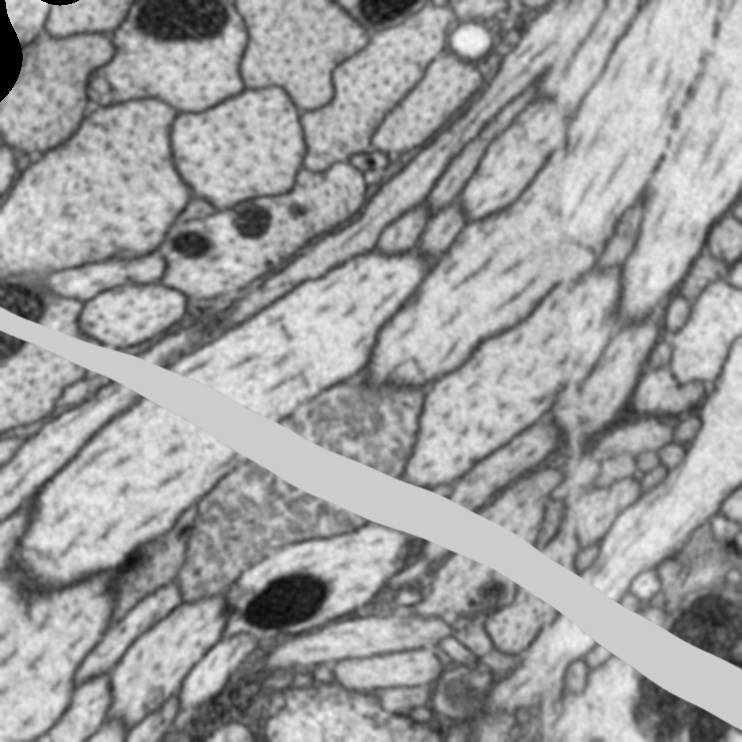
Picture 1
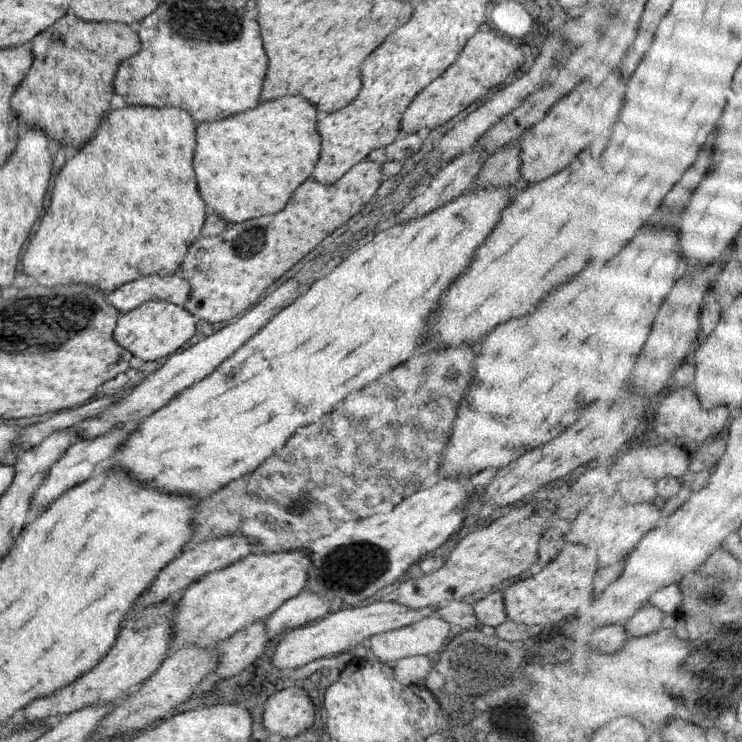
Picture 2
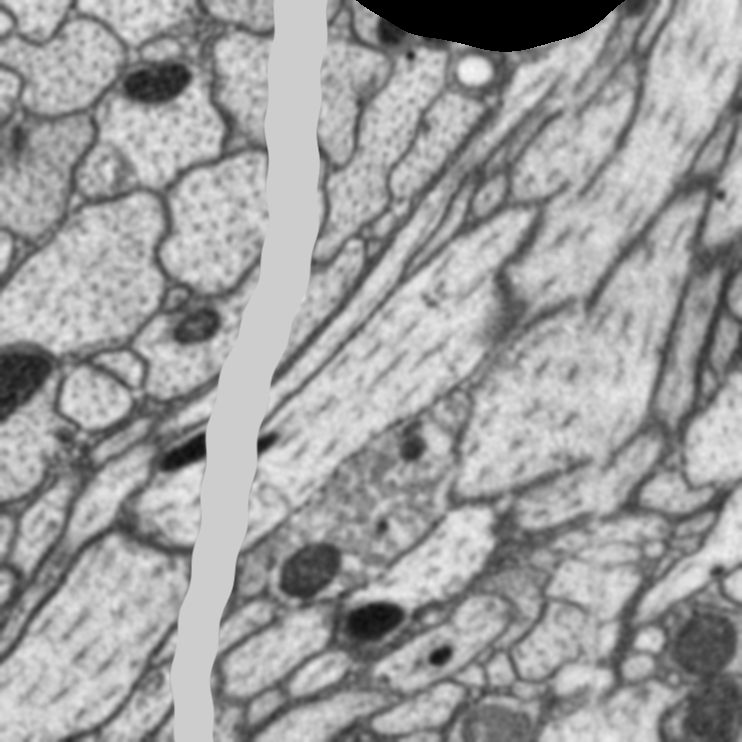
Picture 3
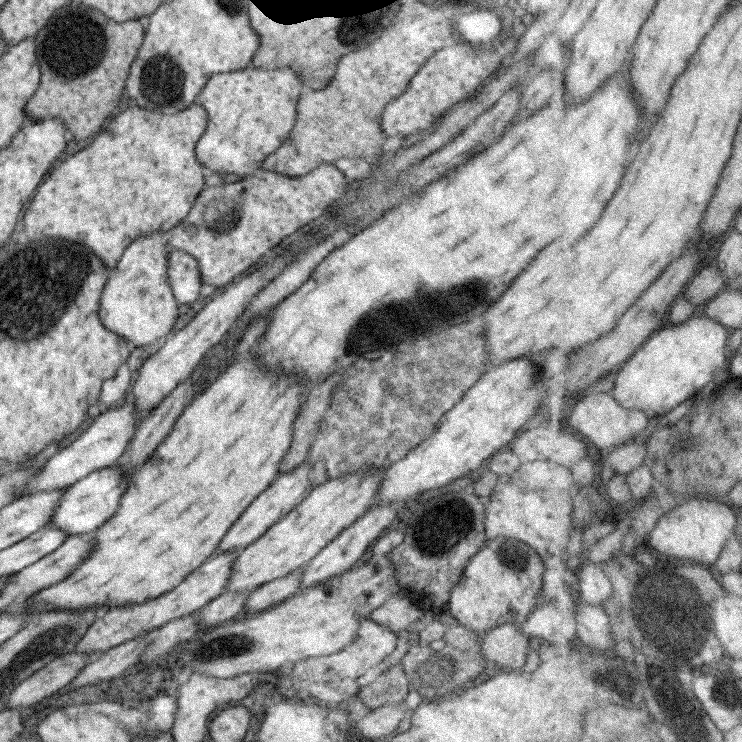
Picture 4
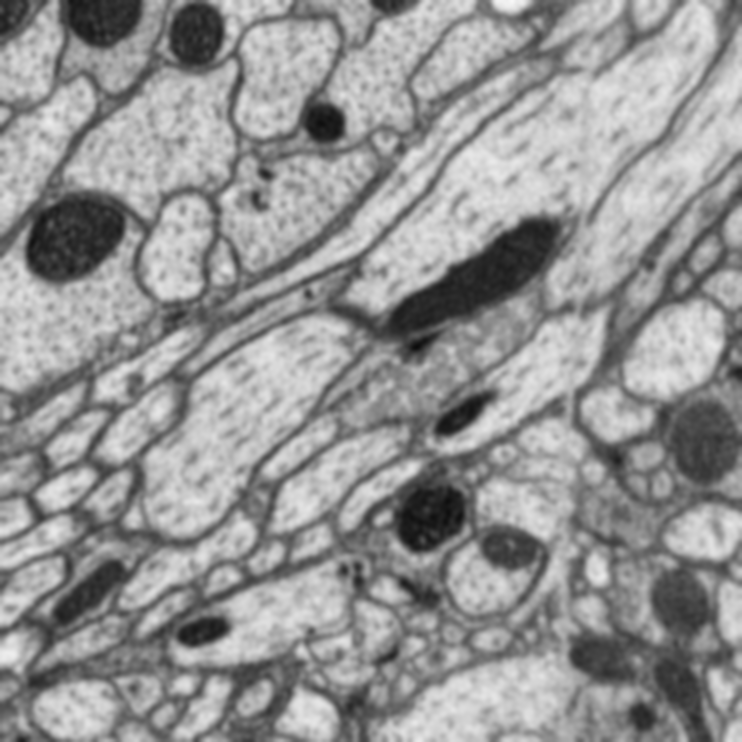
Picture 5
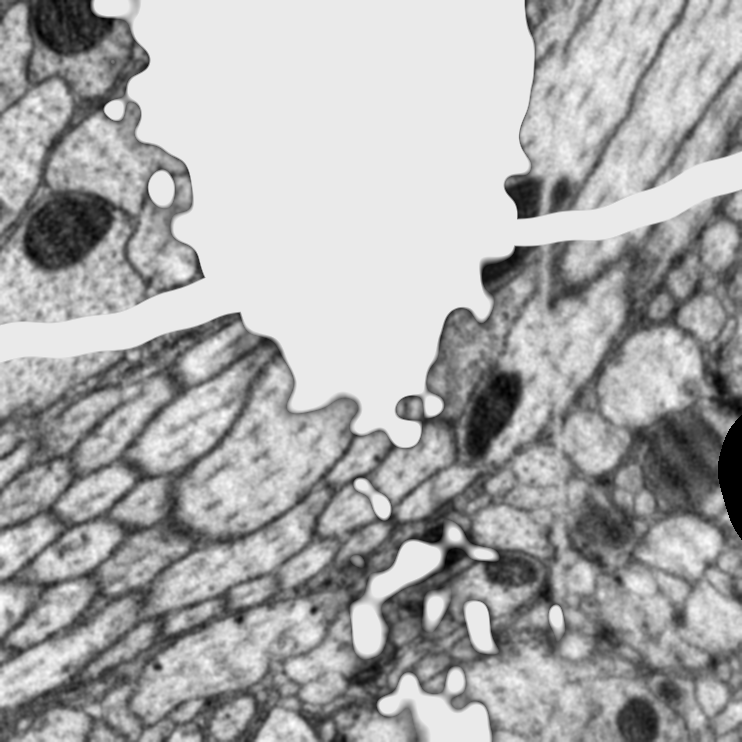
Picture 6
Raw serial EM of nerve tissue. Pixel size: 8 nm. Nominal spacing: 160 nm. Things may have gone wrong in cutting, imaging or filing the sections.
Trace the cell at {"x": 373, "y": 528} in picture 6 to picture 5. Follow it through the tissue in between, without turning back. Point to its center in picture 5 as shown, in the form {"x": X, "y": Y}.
{"x": 304, "y": 546}

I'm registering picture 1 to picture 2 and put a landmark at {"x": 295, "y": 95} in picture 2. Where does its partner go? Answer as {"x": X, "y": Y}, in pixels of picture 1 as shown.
{"x": 274, "y": 78}

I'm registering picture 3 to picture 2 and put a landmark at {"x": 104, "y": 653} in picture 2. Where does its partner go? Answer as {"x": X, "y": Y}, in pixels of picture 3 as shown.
{"x": 98, "y": 728}

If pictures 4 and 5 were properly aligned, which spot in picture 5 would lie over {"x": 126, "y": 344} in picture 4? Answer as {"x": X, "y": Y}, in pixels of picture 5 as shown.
{"x": 147, "y": 308}

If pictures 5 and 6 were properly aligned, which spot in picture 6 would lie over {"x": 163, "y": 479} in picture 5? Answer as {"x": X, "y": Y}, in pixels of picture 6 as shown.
{"x": 160, "y": 515}

